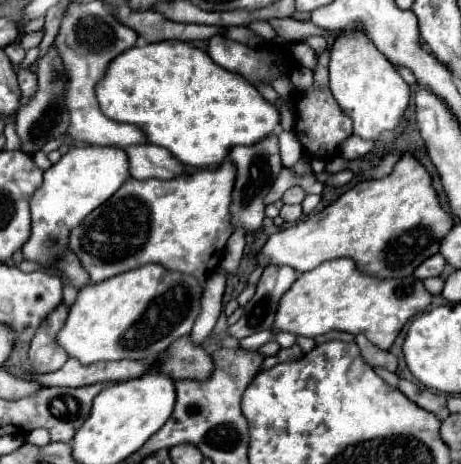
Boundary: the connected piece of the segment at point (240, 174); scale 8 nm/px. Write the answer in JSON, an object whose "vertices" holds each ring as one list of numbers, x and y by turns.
{"vertices":[[270,136,254,146,234,146,234,150,230,150,228,154,228,160,236,166,236,184,234,184,232,202,230,202,232,228,234,230,242,228,246,234,252,234,262,226,266,218,264,198,284,168,280,160,280,152,278,152,278,138]]}

